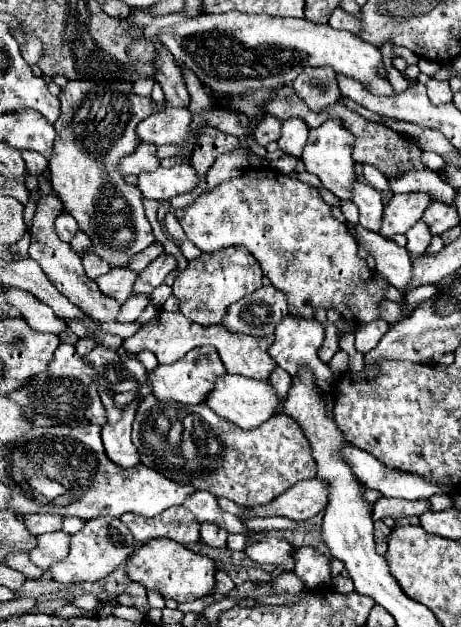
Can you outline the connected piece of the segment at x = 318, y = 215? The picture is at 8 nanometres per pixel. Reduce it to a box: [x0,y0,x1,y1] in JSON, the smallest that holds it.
[178,167,386,323]

